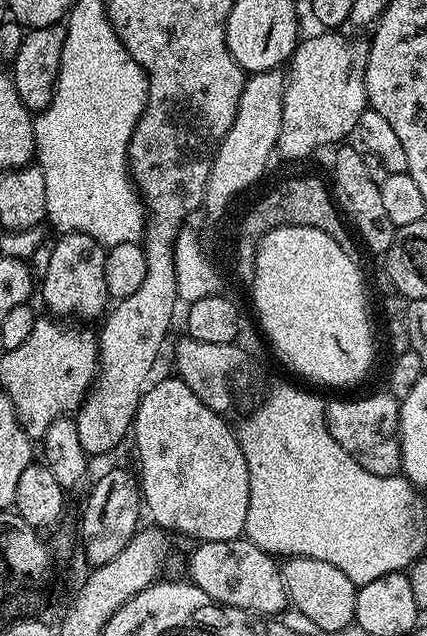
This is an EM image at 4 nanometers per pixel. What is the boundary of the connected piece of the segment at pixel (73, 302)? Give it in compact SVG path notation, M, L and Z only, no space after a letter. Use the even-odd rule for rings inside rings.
M66 232L59 237L57 244L51 245L50 266L42 273L44 285L39 285L38 292L44 295L44 304L51 315L56 318L77 316L77 321L88 322L103 317L110 304L110 297L106 290L106 249L90 234L81 232Z

